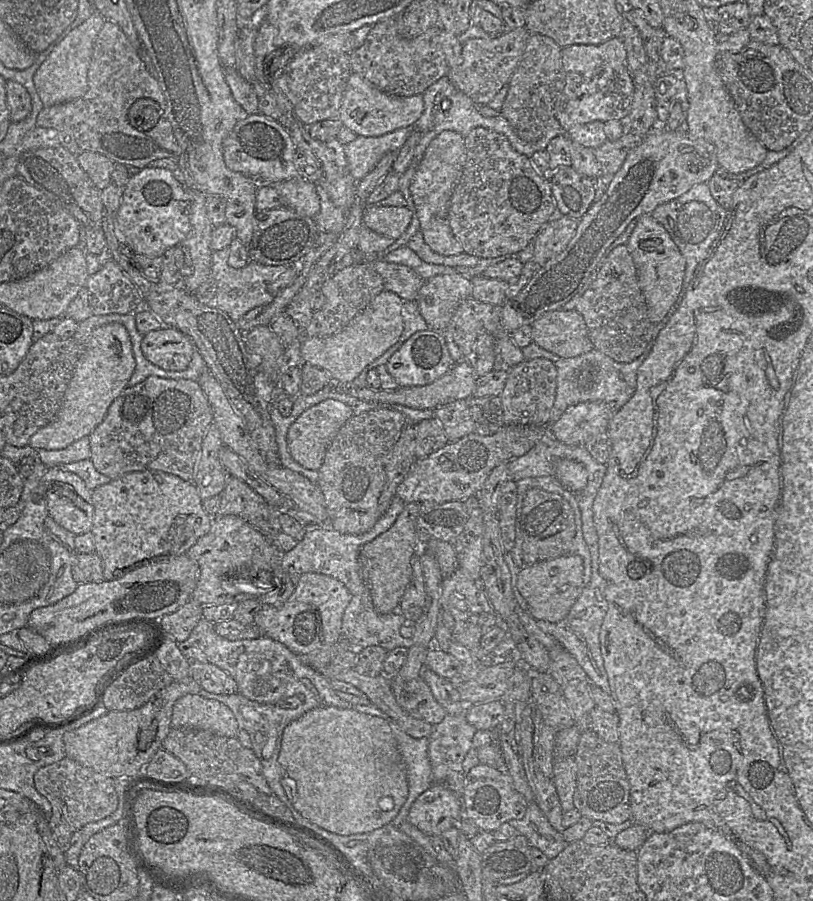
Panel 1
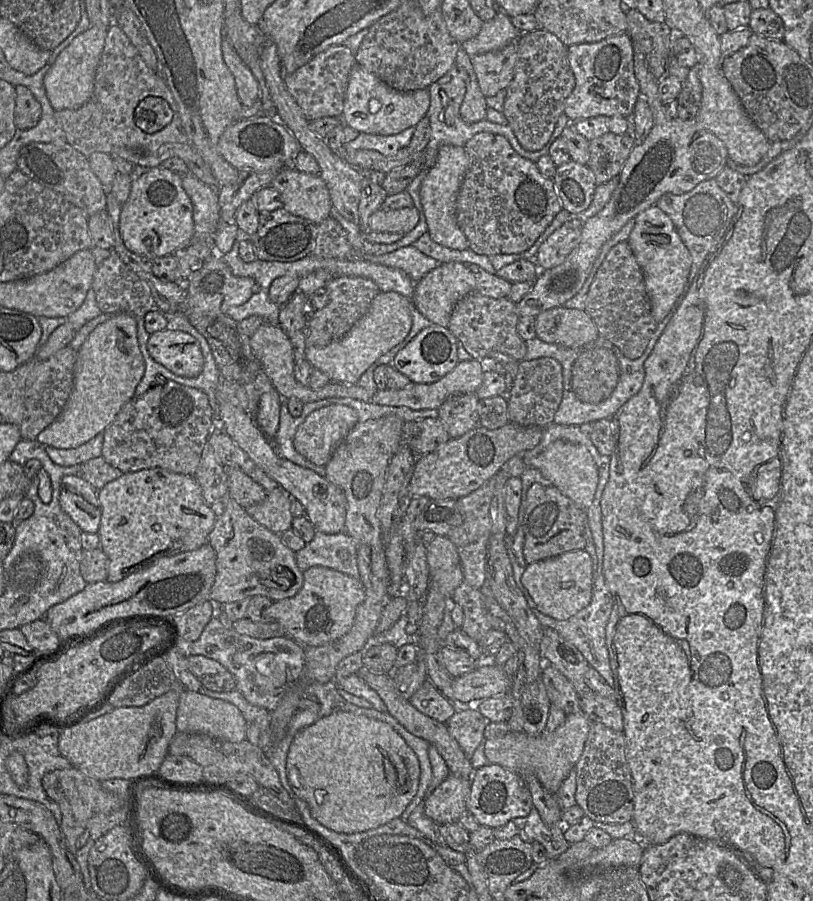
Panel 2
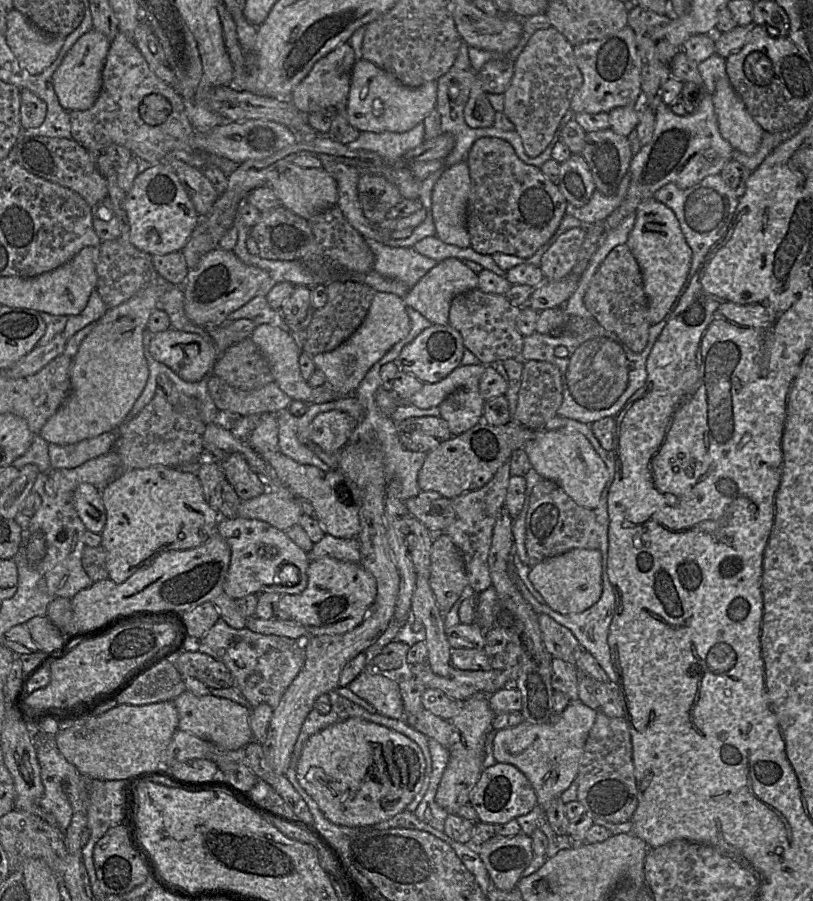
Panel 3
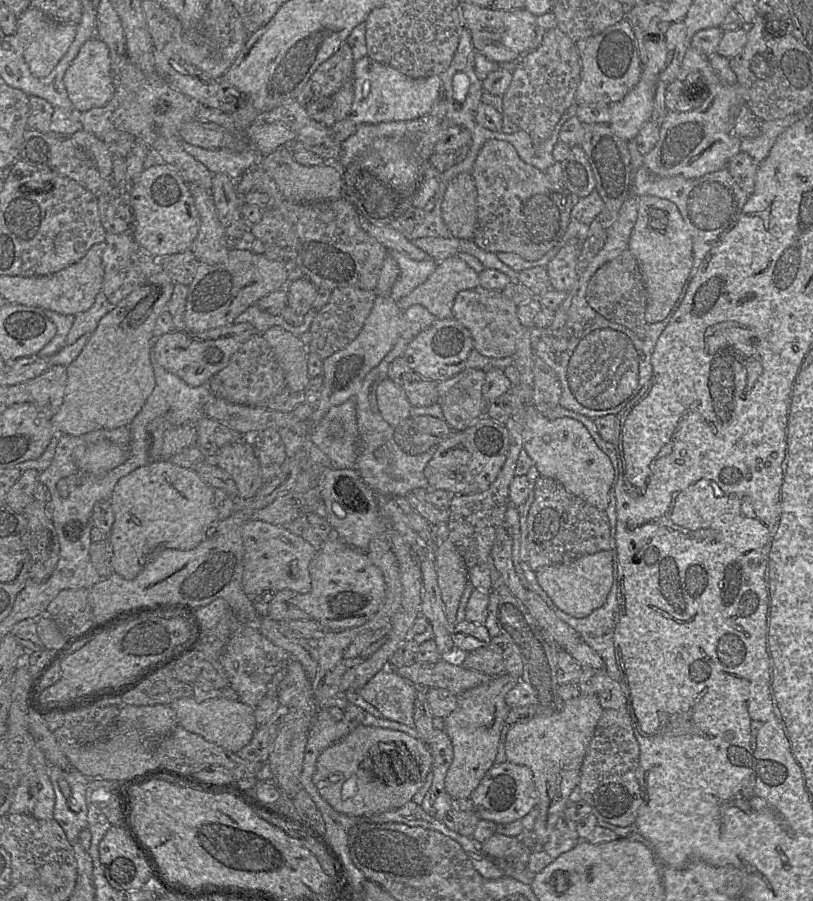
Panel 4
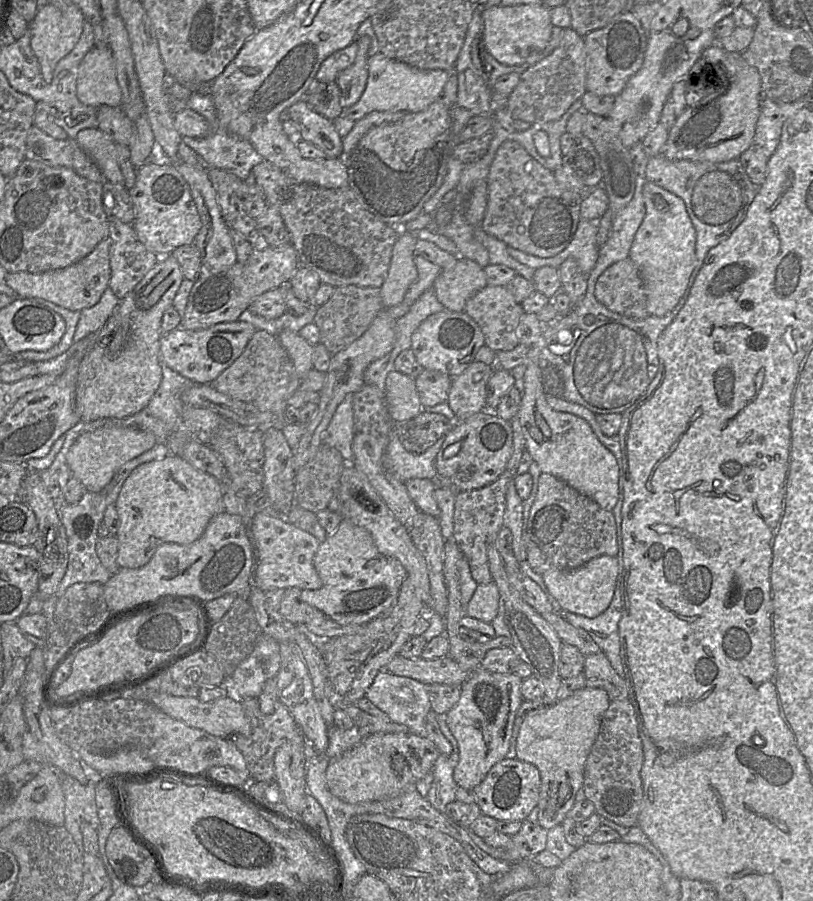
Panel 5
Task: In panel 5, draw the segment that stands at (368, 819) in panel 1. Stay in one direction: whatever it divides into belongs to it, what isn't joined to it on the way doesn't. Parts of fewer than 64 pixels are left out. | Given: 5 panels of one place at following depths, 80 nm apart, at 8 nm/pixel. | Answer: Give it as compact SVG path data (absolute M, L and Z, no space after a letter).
M406 733L372 734L329 762L325 773L327 788L349 804L389 799L416 785L432 771L439 755L436 745L426 737Z

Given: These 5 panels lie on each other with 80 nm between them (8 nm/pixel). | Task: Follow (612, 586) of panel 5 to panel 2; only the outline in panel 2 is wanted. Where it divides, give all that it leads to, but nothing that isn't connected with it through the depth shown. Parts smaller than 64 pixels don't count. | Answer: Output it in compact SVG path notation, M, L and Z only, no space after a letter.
M584 549L565 552L554 558L532 563L526 566L521 583L543 614L556 620L567 620L588 606L592 599L592 559Z

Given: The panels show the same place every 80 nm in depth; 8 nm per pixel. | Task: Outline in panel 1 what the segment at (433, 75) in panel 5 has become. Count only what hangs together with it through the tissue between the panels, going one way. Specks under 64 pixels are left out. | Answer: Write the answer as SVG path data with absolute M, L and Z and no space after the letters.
M352 72L343 95L339 119L355 134L373 137L413 126L423 111L423 94L408 97L387 94L370 84L360 74Z

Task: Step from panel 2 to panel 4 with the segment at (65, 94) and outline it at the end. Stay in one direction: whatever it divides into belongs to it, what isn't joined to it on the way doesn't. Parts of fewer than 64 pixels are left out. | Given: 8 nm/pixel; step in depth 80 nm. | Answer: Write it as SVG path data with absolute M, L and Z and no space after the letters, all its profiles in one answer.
M97 36L87 40L67 69L63 81L68 97L78 111L86 112L106 105L114 94L111 55L108 46Z

